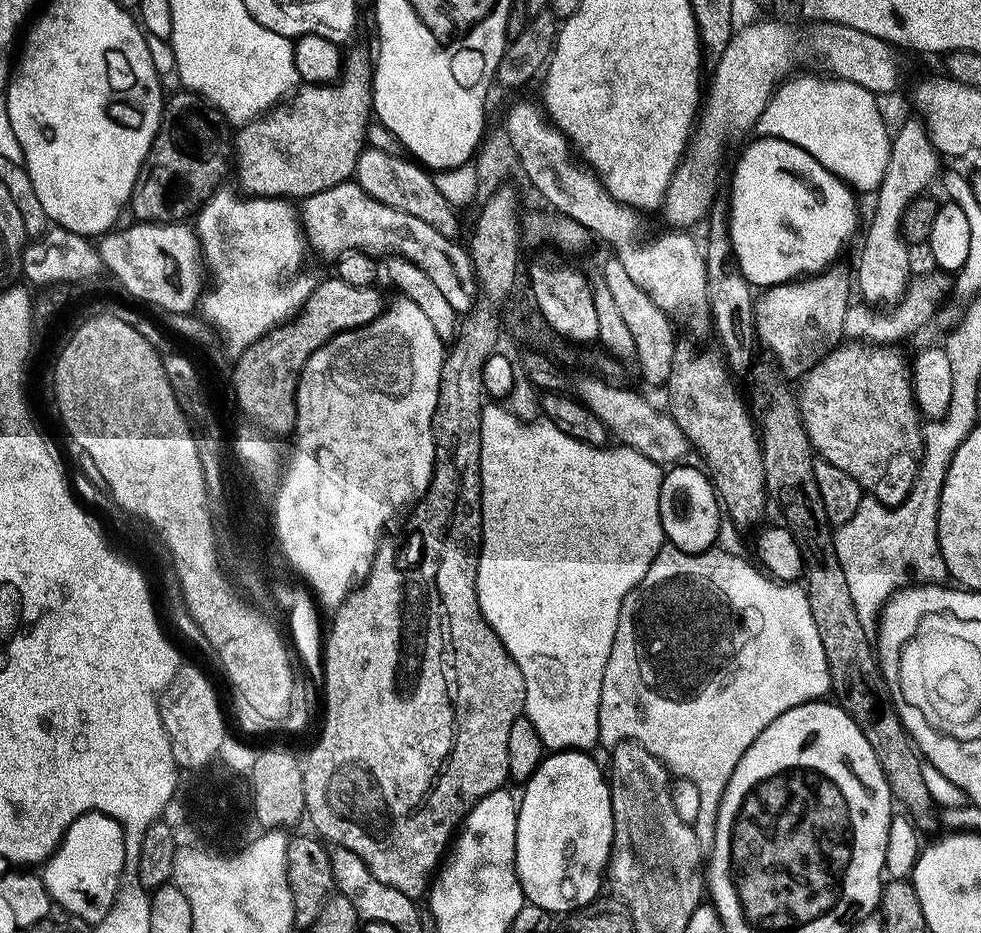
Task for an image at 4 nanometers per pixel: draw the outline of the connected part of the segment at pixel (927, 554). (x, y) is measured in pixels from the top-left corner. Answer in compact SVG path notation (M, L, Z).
M925 443L916 496L897 509L887 509L865 499L862 506L858 506L858 514L854 514L850 522L839 525L837 532L840 533L834 542L835 554L845 571L850 594L855 598L890 598L905 591L913 582L940 586L949 579L940 549L938 518L942 490L956 450L955 443Z

